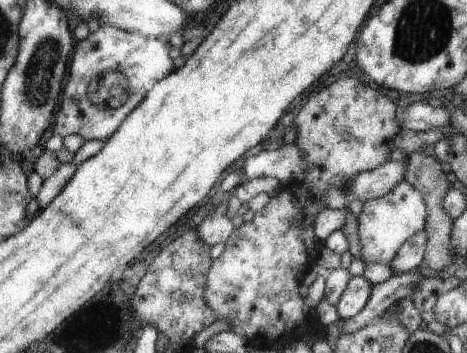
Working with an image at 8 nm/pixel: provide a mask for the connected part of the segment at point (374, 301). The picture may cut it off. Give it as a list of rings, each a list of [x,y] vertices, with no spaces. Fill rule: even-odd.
[[[411,269],[404,273],[393,273],[387,280],[374,284],[371,289],[370,298],[366,305],[354,316],[343,319],[343,331],[336,336],[355,332],[367,324],[371,324],[375,318],[385,313],[397,300],[403,297],[411,297],[416,282],[423,278],[419,271]]]

